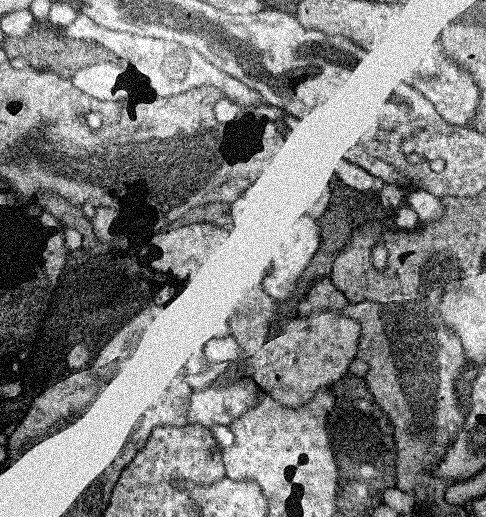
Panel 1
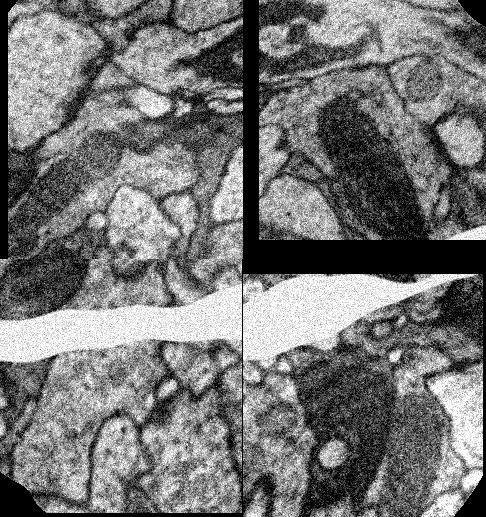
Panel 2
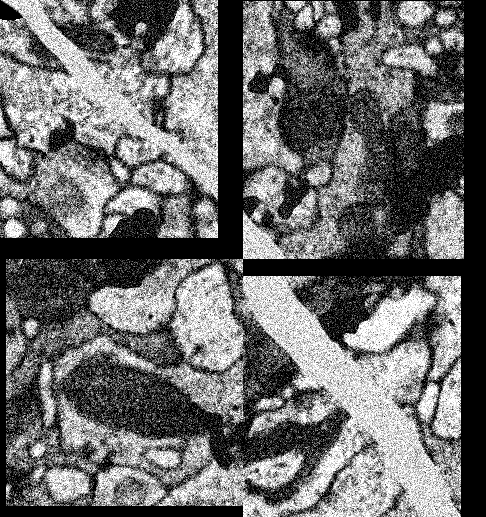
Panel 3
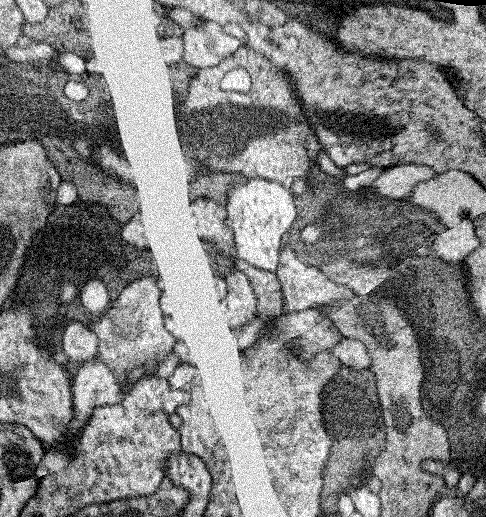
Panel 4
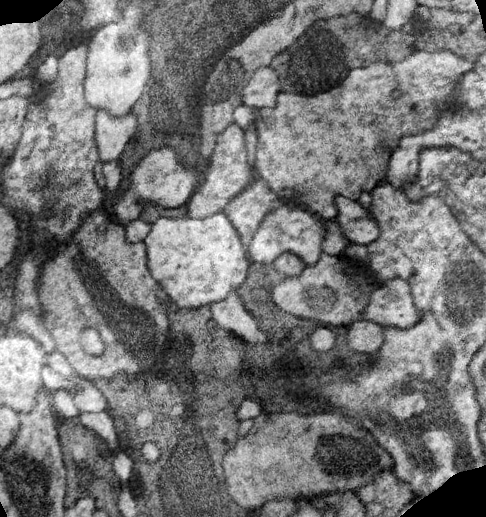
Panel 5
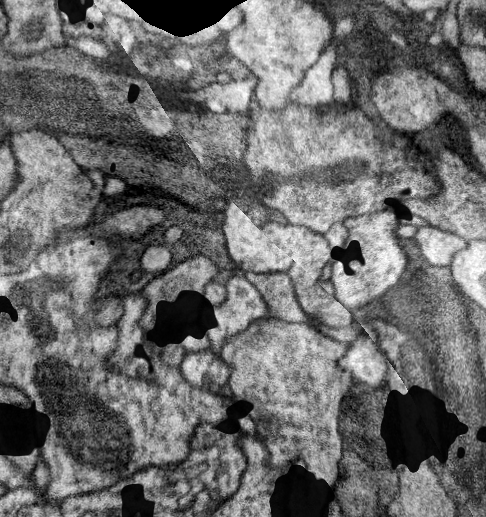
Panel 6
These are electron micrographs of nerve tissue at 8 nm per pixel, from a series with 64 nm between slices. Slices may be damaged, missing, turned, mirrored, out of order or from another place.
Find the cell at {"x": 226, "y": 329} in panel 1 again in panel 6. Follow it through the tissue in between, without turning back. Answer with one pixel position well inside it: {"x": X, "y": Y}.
{"x": 214, "y": 294}

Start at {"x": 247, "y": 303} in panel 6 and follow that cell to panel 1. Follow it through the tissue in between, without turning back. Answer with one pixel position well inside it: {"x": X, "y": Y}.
{"x": 223, "y": 350}

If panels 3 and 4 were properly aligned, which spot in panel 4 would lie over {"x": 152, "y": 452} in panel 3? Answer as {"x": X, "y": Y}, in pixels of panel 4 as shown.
{"x": 228, "y": 85}

